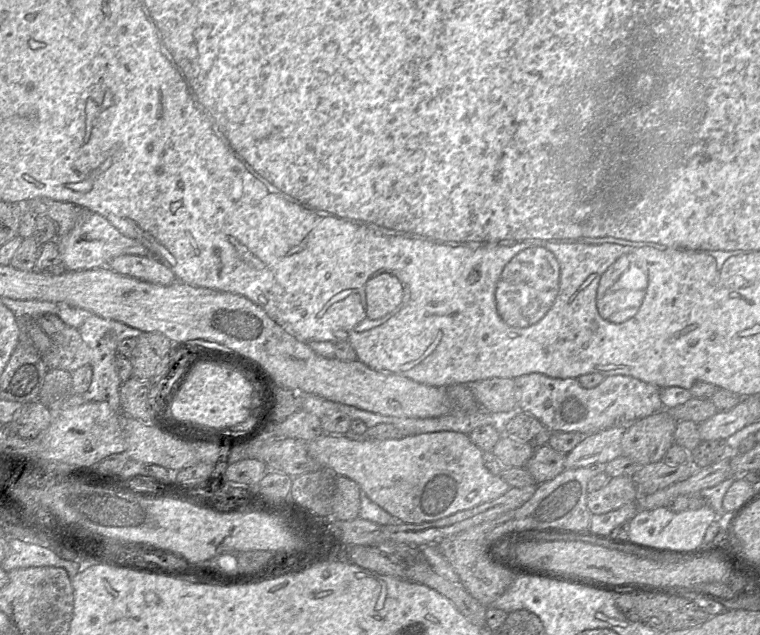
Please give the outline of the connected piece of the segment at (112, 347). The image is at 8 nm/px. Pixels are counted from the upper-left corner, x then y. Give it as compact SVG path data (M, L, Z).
M95 314L90 315L78 328L78 331L91 350L91 362L89 365L92 367L92 380L89 388L82 395L86 401L104 401L112 409L120 410L119 390L122 381L117 374L115 366L117 346L123 339L138 337L142 332L122 322L106 319Z

